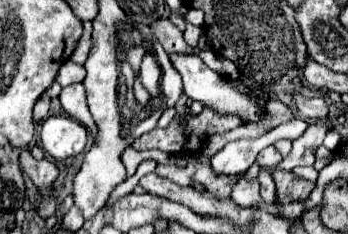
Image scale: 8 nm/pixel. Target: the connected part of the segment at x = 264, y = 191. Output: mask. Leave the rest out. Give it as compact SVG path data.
M265 169L259 171L259 195L265 203L275 203L275 183Z

